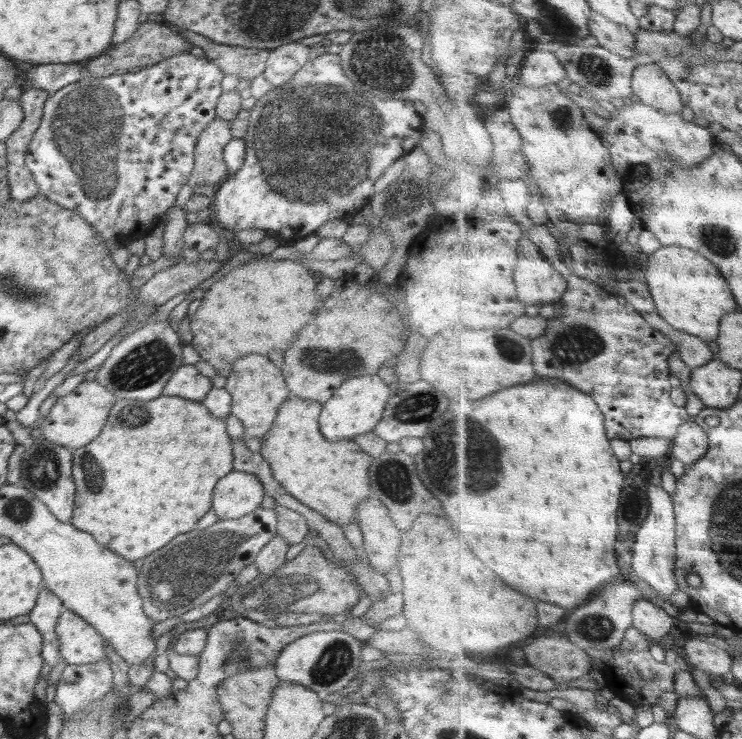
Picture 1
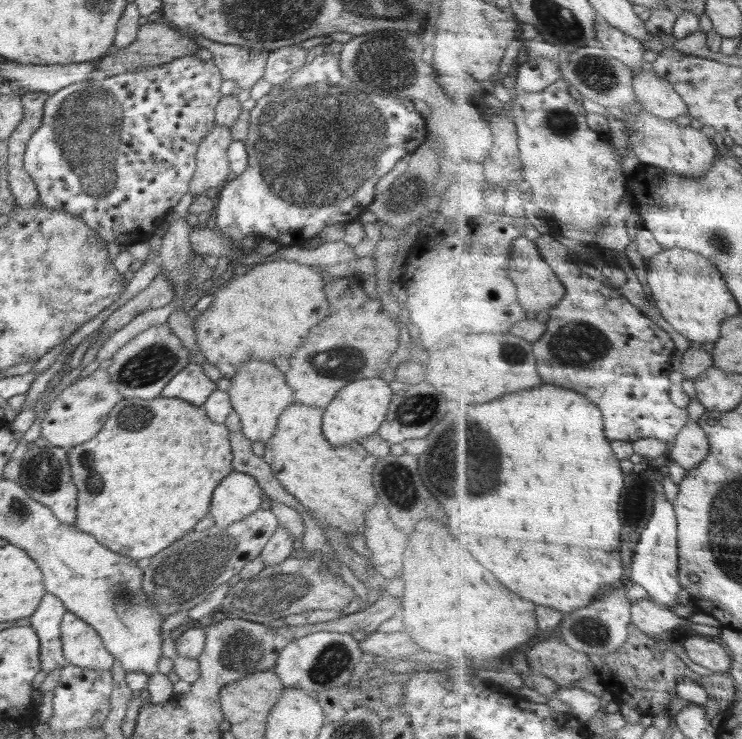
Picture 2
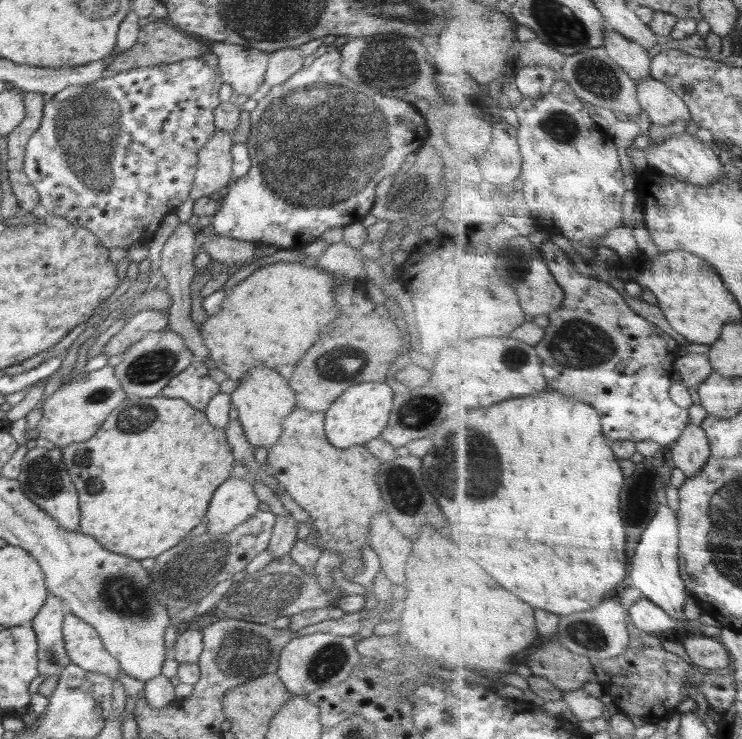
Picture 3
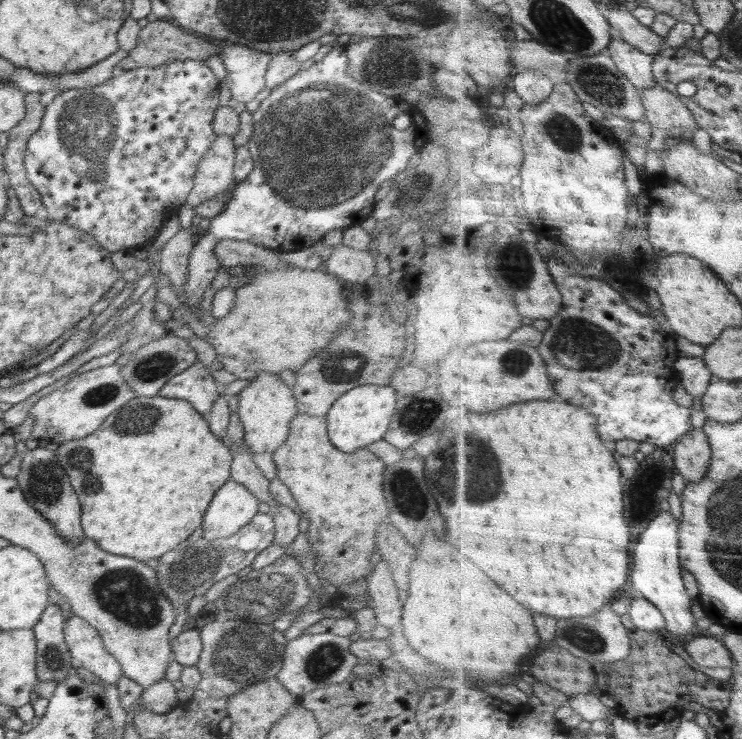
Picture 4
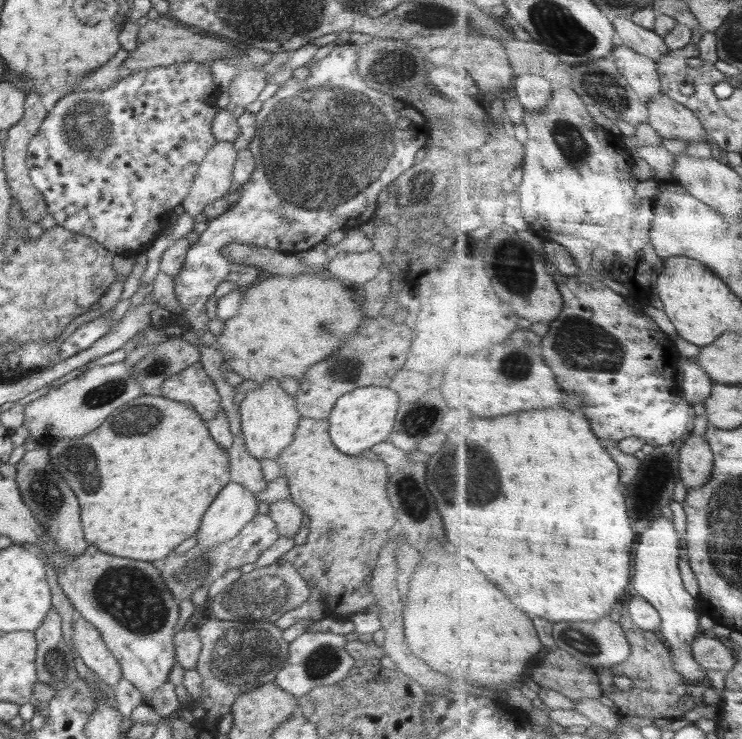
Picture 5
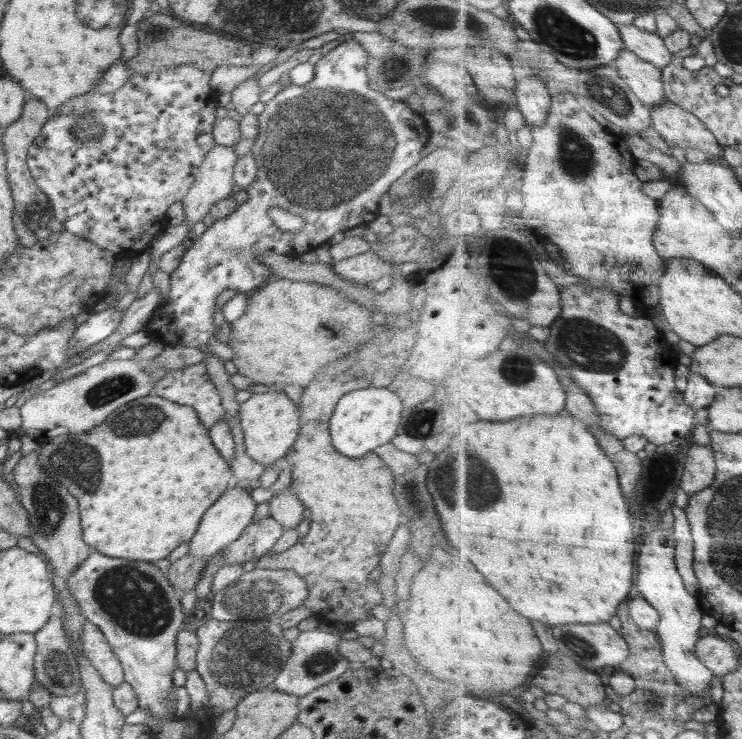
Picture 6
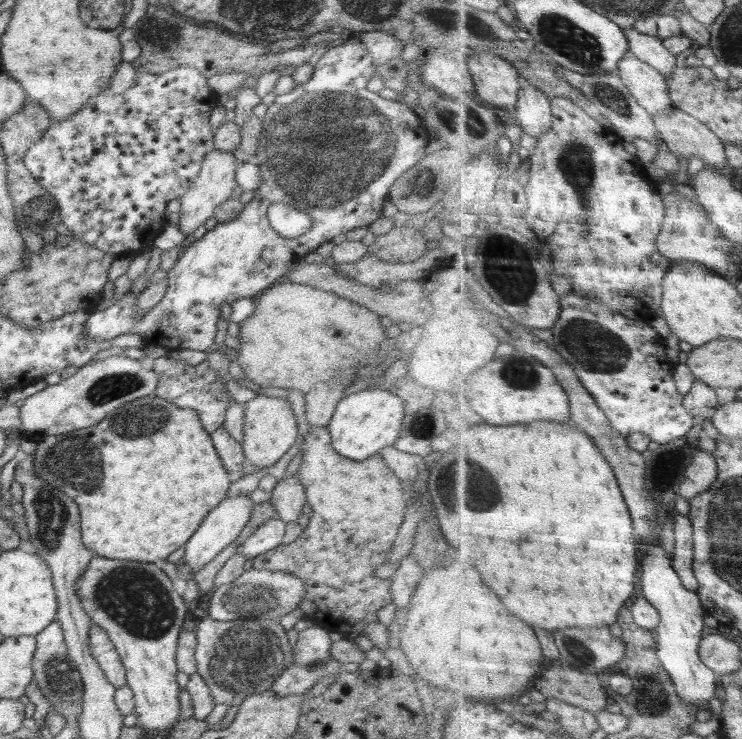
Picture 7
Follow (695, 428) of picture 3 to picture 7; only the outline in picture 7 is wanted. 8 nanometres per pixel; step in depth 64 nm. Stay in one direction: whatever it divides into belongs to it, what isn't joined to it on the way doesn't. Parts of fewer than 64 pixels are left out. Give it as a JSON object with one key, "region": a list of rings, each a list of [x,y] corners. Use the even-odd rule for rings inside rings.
{"region":[[[700,451],[687,468],[680,494],[688,499],[688,502],[691,502],[699,494],[710,490],[719,476],[720,469],[717,457],[710,452]]]}

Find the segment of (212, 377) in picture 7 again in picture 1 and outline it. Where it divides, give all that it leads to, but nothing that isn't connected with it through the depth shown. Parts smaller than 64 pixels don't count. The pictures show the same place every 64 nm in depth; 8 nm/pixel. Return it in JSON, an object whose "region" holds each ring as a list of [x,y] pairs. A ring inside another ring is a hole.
{"region":[[[182,364],[166,381],[163,394],[203,403],[211,388],[211,378],[202,375],[194,364]]]}

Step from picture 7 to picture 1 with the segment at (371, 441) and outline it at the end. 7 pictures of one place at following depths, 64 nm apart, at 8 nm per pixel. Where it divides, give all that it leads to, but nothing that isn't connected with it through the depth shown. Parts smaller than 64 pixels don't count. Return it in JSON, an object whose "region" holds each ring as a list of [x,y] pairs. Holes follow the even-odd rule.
{"region":[[[377,375],[350,377],[339,384],[326,404],[322,405],[319,416],[320,432],[326,440],[348,440],[357,434],[374,430],[382,418],[386,402],[388,402],[390,387]]]}

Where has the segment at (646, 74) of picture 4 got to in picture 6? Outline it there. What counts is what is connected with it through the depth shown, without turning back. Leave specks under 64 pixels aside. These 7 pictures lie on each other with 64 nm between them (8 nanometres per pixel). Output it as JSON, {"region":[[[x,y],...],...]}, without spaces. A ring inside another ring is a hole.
{"region":[[[628,48],[621,52],[615,63],[630,88],[652,110],[655,106],[670,101],[663,81],[663,70],[657,64],[638,56]]]}

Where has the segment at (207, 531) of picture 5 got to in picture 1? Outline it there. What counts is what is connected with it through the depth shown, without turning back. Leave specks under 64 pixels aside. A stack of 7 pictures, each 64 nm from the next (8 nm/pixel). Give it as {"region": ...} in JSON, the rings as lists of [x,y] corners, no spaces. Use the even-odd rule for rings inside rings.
{"region":[[[232,471],[218,480],[212,510],[219,520],[232,520],[256,510],[264,498],[263,484],[249,472]]]}

